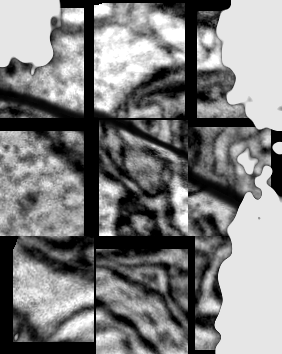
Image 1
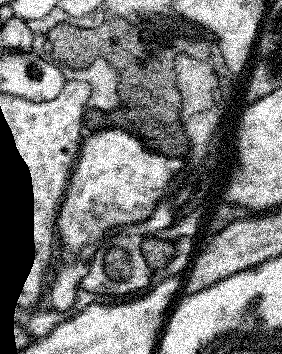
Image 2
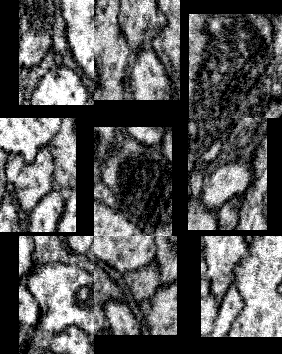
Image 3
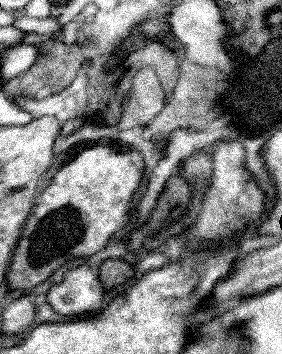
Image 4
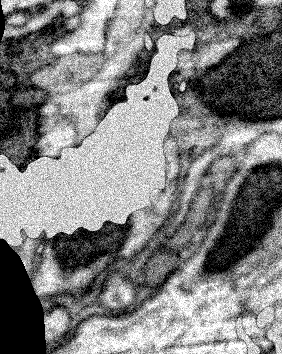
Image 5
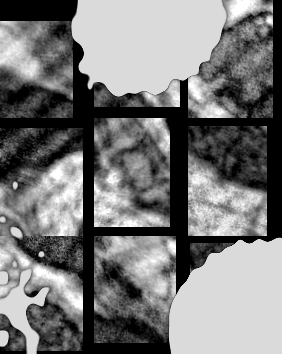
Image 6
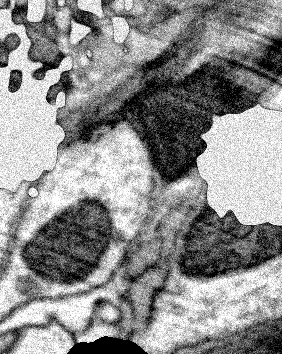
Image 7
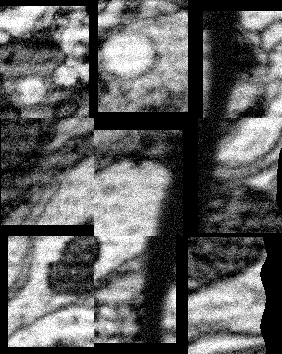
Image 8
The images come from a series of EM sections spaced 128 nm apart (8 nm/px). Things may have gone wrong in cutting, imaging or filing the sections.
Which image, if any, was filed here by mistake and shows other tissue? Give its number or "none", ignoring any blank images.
3

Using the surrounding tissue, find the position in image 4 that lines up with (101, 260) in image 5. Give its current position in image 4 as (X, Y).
(65, 272)

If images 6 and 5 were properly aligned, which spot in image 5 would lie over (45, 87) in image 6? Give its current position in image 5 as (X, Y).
(238, 43)

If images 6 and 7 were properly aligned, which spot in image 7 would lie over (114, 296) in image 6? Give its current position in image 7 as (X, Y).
(166, 52)

